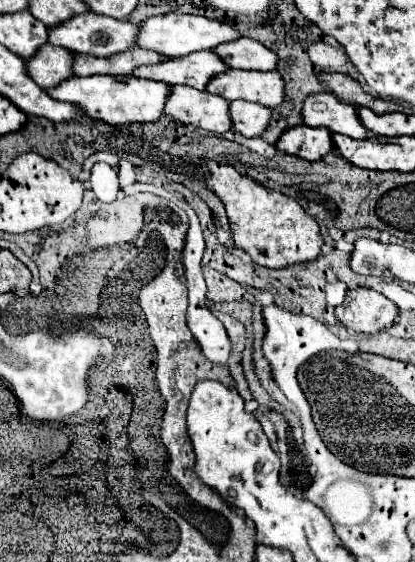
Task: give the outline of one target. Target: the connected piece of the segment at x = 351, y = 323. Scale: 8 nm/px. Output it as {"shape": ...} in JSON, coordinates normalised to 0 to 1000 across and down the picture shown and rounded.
{"shape":[[[884,511],[836,518],[831,536],[817,546],[807,546],[807,564],[836,585],[880,596],[913,593],[942,582],[957,560],[961,550],[947,536]]]}

